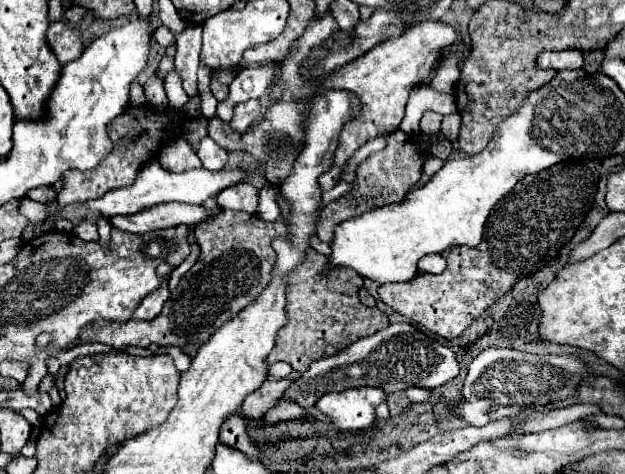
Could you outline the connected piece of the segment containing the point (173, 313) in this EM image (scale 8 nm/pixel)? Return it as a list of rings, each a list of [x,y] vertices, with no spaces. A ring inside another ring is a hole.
[[[223,211],[217,217],[197,225],[195,239],[199,243],[201,255],[197,263],[183,275],[177,289],[167,299],[163,311],[153,321],[125,321],[125,323],[109,323],[109,321],[95,321],[93,325],[85,327],[79,335],[81,343],[105,343],[113,349],[123,349],[129,345],[147,347],[151,343],[155,345],[175,345],[189,357],[195,357],[199,347],[231,317],[235,317],[245,305],[249,305],[269,283],[271,279],[271,267],[275,263],[275,251],[271,247],[271,241],[275,235],[287,235],[283,221],[261,221],[257,213],[241,213],[241,211]]]

